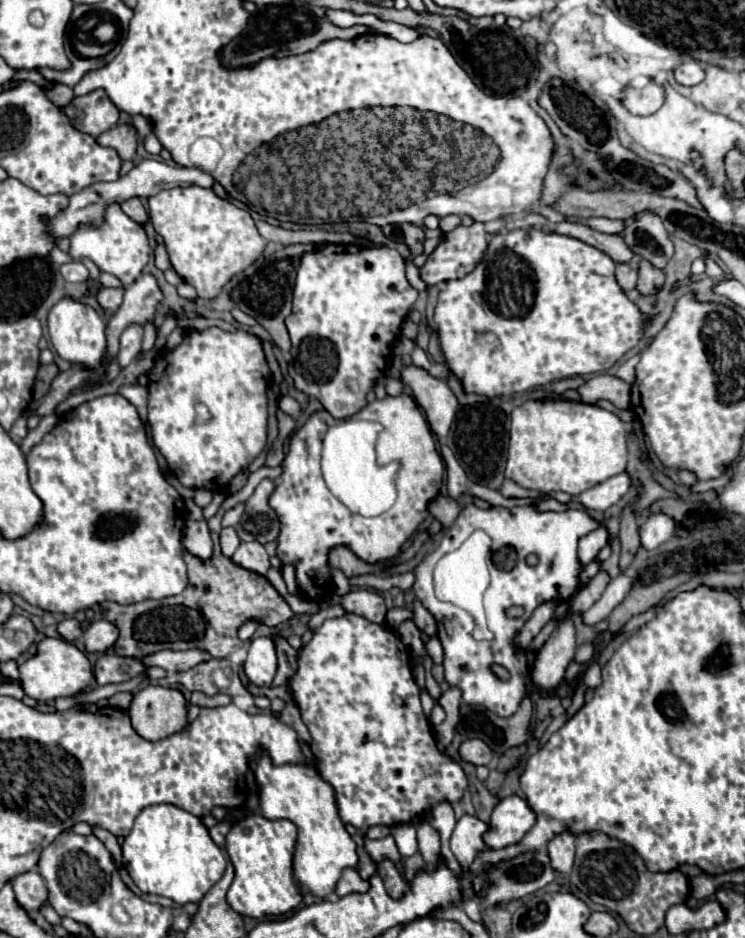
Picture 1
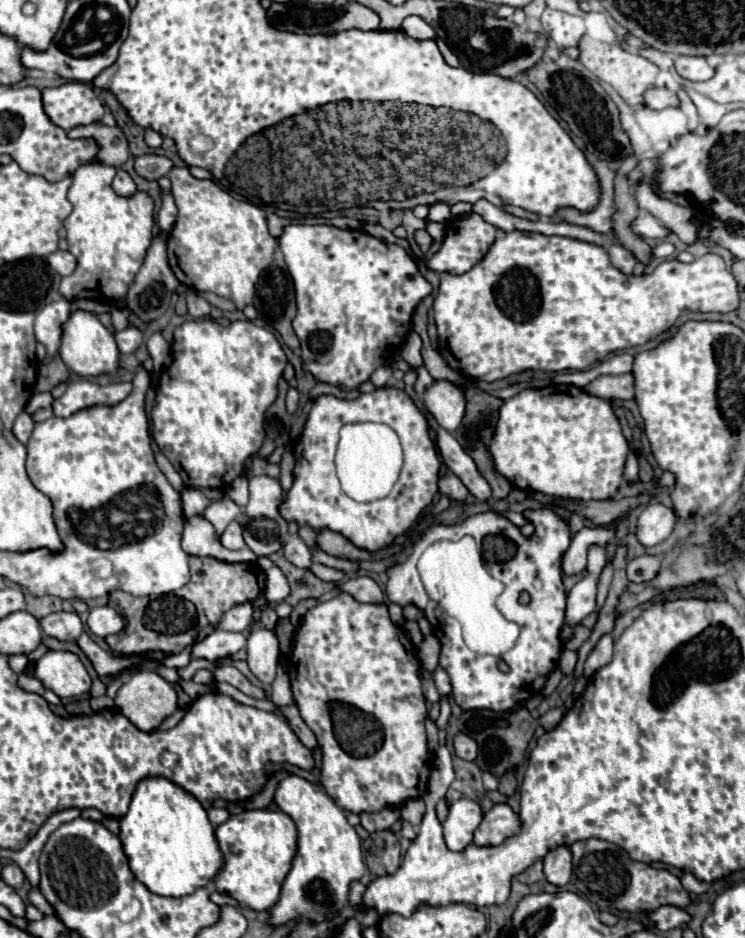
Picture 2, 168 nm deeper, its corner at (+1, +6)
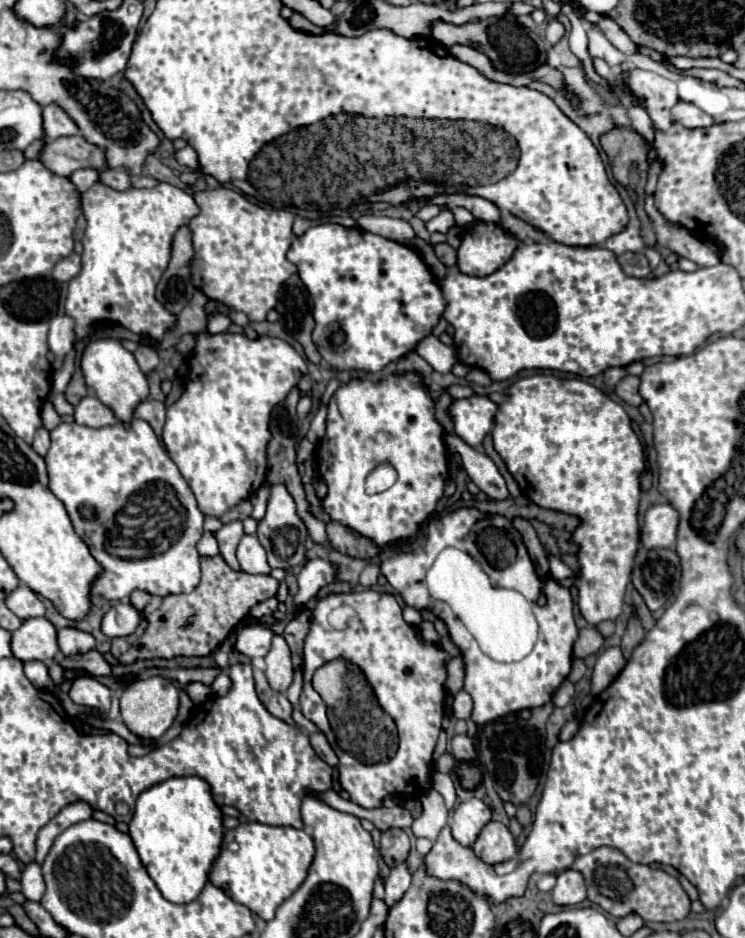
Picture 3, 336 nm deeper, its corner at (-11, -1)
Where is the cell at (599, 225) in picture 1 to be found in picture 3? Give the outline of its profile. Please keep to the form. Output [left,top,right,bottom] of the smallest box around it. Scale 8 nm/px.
[644,194,720,267]

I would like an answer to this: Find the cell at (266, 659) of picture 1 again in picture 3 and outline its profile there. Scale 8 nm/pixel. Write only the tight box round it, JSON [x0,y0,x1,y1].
[266,635,294,691]

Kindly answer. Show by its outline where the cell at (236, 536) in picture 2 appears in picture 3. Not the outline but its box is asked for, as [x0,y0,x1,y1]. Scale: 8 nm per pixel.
[238,535,270,575]

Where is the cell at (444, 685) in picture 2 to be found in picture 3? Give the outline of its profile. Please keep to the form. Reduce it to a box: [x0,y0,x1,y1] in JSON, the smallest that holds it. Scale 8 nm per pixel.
[452,691,472,719]

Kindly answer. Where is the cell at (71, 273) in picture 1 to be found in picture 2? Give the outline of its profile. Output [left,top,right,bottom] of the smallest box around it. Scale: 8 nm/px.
[48,250,76,276]

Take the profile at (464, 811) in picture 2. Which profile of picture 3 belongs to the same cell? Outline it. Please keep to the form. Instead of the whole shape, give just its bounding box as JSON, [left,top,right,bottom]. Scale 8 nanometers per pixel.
[452,799,490,847]

